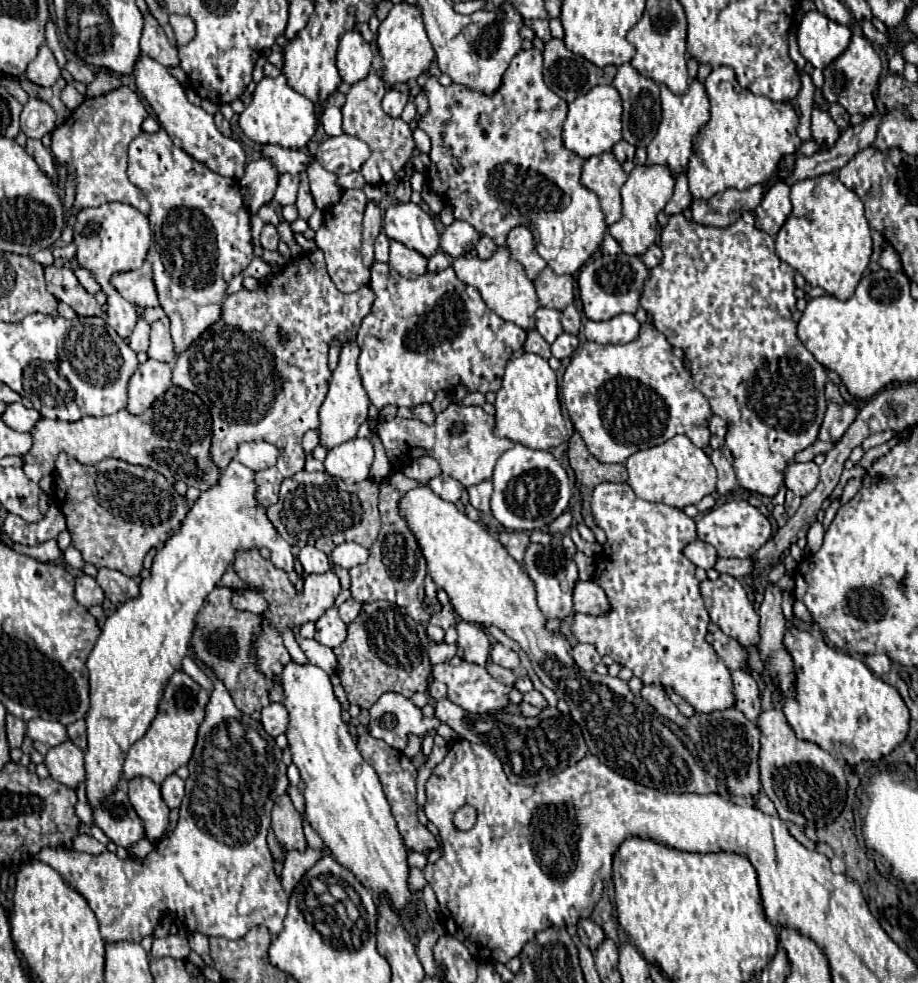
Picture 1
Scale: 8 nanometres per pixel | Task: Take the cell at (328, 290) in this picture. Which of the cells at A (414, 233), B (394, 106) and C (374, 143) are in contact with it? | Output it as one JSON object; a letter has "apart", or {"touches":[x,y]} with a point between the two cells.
{"A":"apart","B":"apart","C":"apart"}

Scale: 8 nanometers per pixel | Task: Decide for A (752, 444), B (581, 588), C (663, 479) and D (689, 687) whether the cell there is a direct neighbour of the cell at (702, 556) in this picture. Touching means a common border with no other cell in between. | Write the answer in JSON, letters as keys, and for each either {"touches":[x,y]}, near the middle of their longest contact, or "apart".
{"A":"apart","B":"apart","C":"apart","D":{"touches":[685,555]}}

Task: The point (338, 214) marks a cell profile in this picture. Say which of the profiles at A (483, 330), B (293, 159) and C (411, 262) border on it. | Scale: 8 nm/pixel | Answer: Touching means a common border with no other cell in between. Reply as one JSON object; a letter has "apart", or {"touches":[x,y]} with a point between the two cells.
{"A":{"touches":[370,275]},"B":"apart","C":"apart"}

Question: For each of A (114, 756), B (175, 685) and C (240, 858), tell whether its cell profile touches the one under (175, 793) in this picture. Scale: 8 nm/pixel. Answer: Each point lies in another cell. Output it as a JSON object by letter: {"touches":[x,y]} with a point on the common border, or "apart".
{"A":"apart","B":{"touches":[167,777]},"C":{"touches":[183,794]}}

